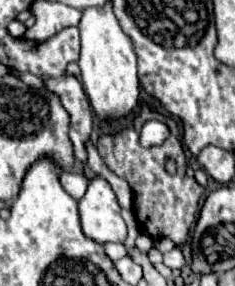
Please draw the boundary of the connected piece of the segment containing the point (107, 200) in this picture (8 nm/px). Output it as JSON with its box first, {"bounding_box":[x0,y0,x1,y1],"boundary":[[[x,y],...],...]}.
{"bounding_box":[79,178,127,242],"boundary":[[[91,178],[85,196],[79,200],[83,234],[95,242],[125,242],[127,226],[121,218],[121,206],[107,180]]]}

